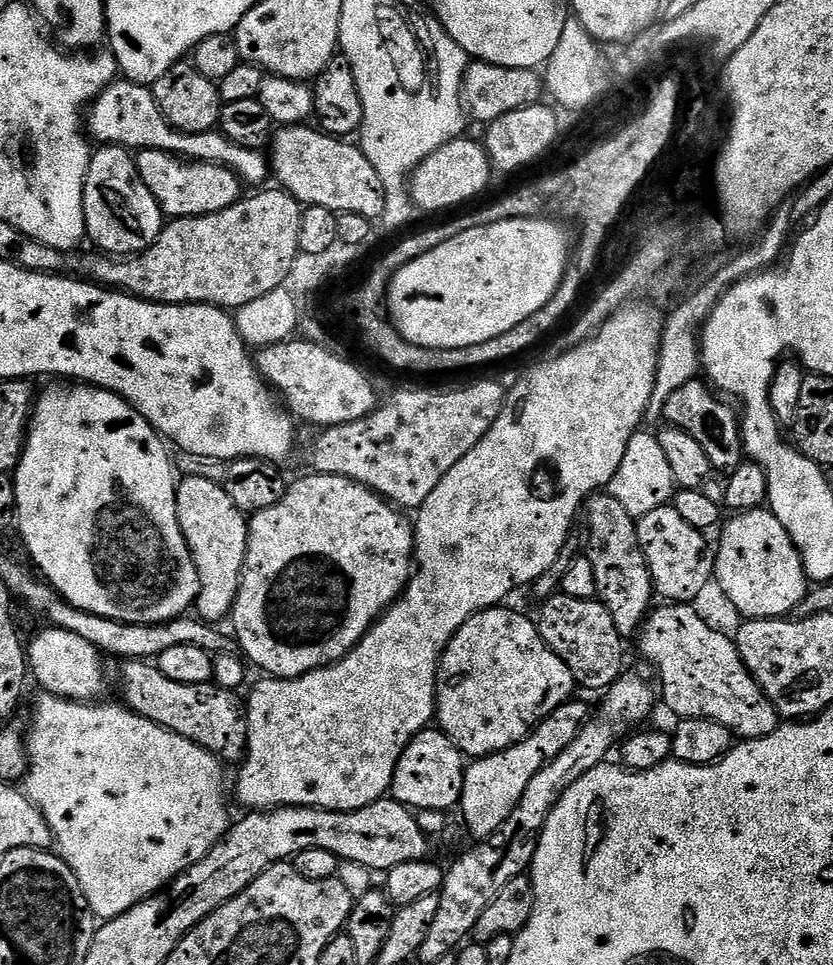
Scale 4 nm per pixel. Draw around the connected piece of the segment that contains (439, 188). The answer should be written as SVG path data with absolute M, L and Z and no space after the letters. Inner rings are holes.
M457 138L449 144L443 144L434 154L430 154L410 177L410 200L424 212L444 212L447 208L456 208L467 200L472 200L494 176L494 169L488 160L483 143Z

